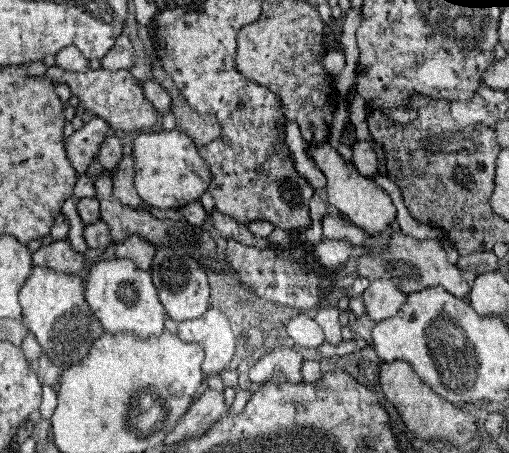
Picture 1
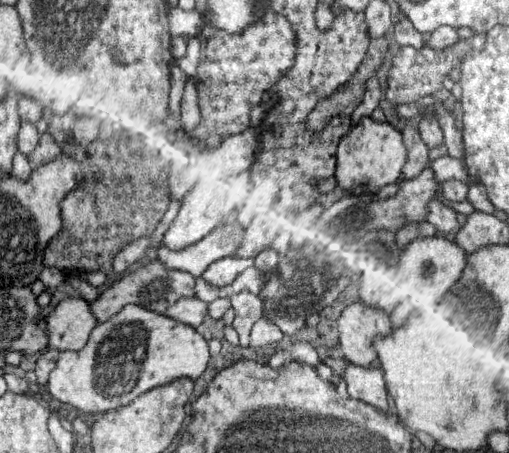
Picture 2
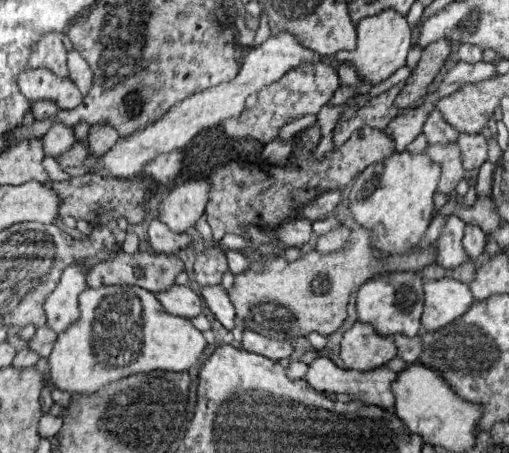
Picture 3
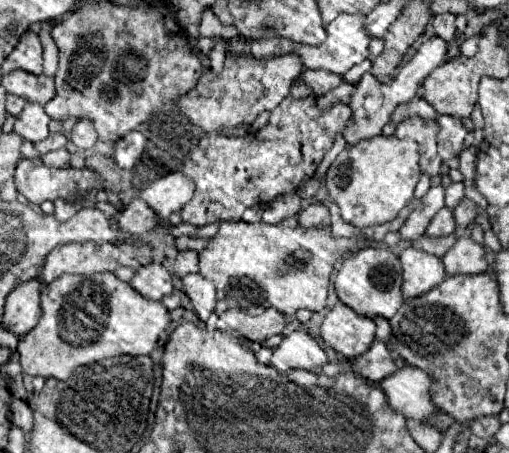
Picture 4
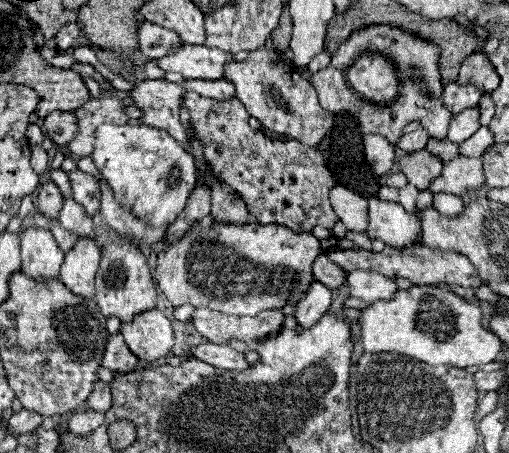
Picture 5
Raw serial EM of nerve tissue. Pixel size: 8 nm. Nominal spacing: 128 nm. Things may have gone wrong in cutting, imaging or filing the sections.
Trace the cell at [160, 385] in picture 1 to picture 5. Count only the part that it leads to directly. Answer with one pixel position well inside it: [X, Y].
[99, 401]

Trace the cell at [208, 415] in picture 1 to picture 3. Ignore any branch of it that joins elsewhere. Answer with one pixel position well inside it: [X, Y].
[373, 388]

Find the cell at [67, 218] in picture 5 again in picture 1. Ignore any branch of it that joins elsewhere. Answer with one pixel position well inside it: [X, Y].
[87, 210]

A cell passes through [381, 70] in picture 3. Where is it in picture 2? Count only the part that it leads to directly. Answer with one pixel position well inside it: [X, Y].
[230, 9]

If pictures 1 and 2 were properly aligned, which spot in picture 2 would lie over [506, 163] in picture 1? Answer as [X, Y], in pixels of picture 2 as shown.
[48, 176]

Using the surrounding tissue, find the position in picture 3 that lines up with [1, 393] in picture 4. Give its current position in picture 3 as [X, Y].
[23, 410]

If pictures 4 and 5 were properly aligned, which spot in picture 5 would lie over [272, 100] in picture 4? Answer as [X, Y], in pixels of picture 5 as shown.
[241, 101]

